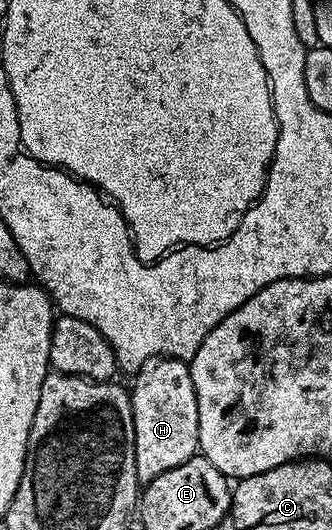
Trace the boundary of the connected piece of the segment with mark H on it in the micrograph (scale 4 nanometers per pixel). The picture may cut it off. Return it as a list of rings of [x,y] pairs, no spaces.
[[[180,358],[148,360],[133,378],[130,399],[136,444],[136,476],[139,483],[145,484],[199,453],[196,388],[192,384],[189,365]]]

